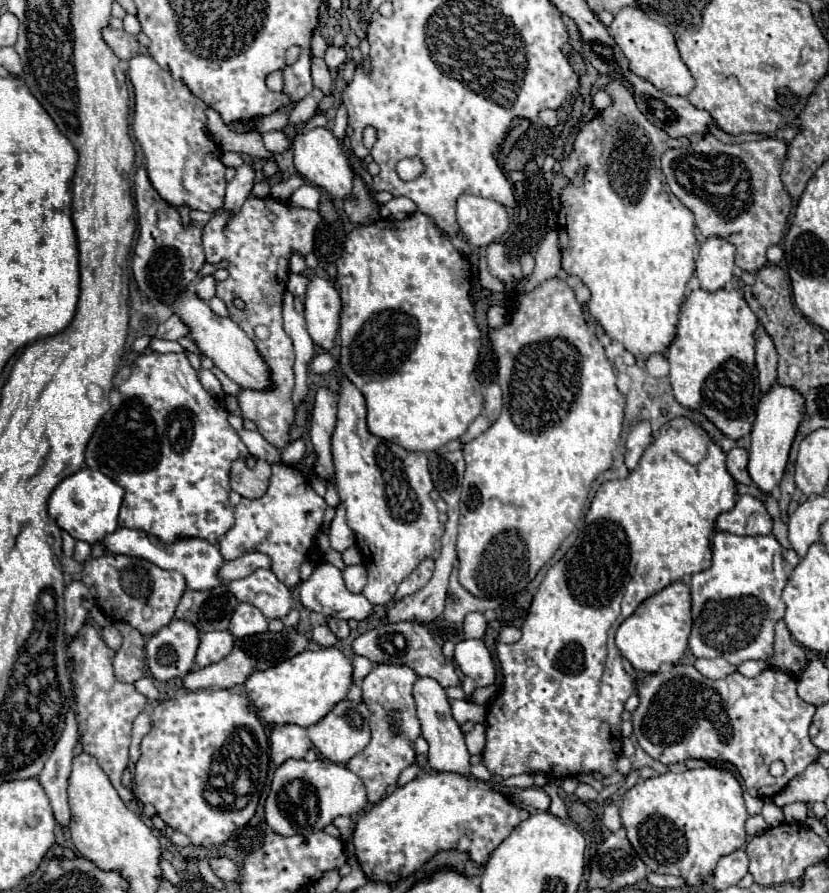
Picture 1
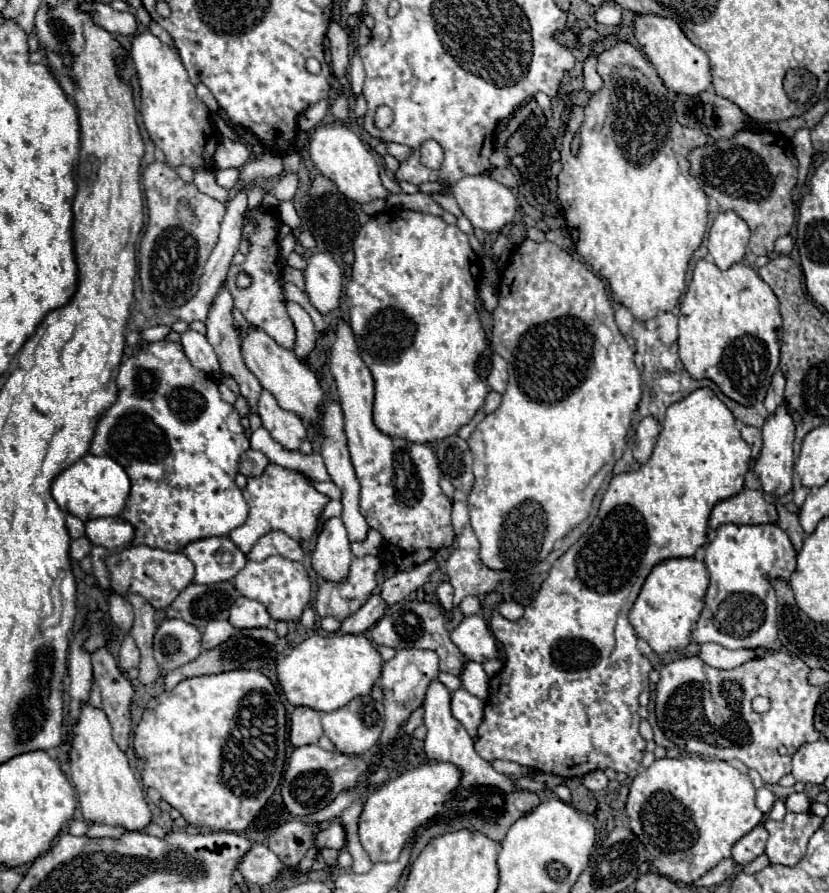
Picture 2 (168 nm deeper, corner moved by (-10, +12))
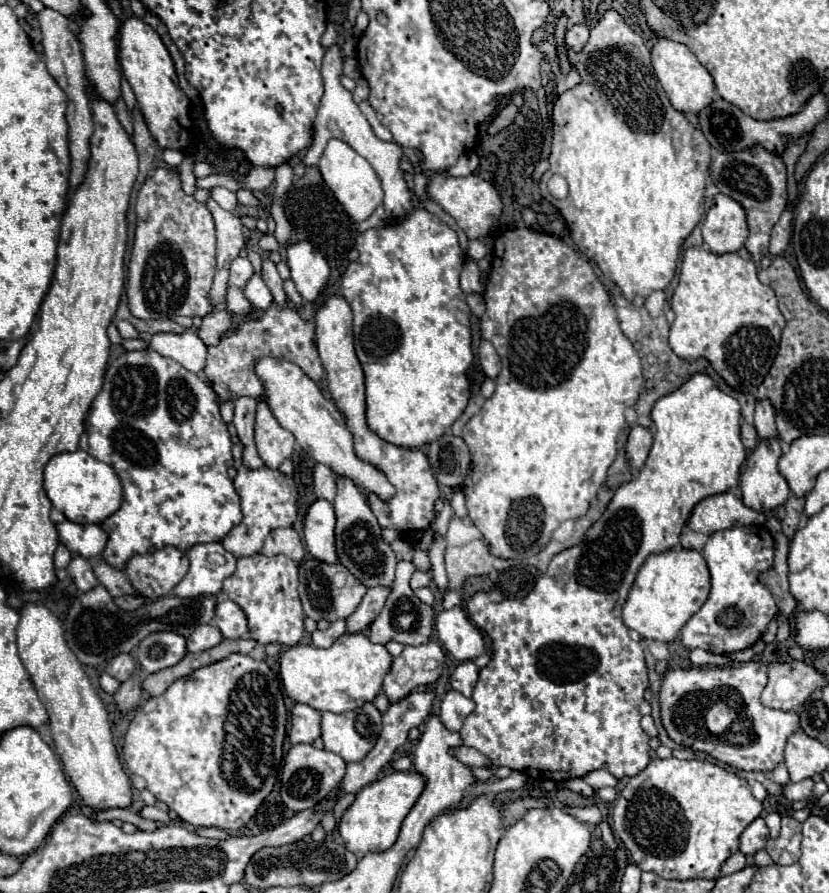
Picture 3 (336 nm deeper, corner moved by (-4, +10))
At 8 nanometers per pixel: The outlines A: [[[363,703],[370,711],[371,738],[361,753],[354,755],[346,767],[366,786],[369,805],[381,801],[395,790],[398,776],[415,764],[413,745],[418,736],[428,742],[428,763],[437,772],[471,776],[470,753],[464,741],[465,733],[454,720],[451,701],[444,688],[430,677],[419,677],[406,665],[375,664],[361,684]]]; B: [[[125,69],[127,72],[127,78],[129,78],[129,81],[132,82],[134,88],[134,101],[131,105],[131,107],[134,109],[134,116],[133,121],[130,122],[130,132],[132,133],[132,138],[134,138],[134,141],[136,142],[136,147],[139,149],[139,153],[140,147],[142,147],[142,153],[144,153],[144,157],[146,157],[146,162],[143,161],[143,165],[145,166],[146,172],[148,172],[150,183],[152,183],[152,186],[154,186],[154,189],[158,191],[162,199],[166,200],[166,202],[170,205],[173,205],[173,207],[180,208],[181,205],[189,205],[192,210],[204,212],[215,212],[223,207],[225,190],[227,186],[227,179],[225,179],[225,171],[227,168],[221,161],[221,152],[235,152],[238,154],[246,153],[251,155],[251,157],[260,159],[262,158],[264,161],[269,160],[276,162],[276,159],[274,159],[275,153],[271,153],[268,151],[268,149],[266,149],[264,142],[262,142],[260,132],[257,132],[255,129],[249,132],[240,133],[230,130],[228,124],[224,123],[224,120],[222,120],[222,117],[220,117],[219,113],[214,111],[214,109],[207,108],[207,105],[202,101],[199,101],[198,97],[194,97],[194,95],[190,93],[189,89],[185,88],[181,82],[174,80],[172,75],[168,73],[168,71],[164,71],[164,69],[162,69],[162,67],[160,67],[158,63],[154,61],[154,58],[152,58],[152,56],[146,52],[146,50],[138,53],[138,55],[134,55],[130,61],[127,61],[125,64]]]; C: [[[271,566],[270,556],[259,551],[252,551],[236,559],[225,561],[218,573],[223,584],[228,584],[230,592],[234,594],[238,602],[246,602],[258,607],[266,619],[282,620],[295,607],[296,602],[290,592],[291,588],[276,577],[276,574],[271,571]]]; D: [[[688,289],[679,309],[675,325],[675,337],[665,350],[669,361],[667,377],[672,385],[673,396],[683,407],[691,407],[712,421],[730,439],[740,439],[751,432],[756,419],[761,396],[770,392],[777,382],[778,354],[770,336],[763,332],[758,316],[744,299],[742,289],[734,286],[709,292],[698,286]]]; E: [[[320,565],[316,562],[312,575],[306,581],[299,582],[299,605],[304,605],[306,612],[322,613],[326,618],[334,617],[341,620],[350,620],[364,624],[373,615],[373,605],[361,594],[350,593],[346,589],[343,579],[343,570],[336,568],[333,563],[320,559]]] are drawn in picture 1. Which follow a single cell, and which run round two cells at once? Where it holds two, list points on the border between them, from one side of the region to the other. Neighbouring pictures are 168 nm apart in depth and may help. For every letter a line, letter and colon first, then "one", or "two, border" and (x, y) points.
A: two, border (419, 677), (412, 685), (412, 696), (421, 735)
B: two, border (207, 108), (203, 112), (206, 129), (213, 142), (221, 151)
C: two, border (270, 569), (260, 567), (242, 578), (232, 580), (228, 584)
D: two, border (759, 324), (754, 332), (754, 358), (758, 372), (758, 387), (762, 394)
E: one

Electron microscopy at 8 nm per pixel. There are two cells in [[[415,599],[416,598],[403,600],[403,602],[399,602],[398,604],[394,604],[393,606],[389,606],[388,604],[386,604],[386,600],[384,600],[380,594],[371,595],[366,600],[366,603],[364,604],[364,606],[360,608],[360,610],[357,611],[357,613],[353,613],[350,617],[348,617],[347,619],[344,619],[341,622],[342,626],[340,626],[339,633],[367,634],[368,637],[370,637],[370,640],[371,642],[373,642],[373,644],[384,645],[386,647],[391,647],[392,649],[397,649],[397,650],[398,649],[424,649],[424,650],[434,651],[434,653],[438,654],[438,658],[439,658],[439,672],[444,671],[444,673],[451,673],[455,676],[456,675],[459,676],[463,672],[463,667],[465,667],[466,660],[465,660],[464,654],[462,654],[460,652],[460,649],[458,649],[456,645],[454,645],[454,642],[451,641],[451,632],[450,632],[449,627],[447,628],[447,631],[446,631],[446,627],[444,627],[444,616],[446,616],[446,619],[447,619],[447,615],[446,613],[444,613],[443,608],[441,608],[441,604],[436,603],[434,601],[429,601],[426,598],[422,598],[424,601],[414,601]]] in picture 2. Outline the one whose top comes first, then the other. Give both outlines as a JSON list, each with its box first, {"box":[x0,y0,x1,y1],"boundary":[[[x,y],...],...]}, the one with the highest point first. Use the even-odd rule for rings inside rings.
[{"box":[339,594,389,634],"boundary":[[[380,594],[371,595],[357,613],[353,613],[341,622],[342,626],[340,626],[339,633],[368,634],[373,625],[386,615],[388,608],[389,605]]]},{"box":[368,598,465,675],"boundary":[[[416,598],[403,600],[398,604],[389,606],[386,615],[379,619],[373,628],[369,630],[368,637],[370,637],[373,644],[384,645],[386,647],[391,647],[392,649],[424,649],[429,651],[434,651],[438,654],[439,658],[439,672],[444,671],[444,673],[451,673],[453,675],[460,675],[463,672],[463,667],[465,667],[465,657],[464,654],[460,652],[460,649],[454,645],[454,642],[451,641],[451,632],[449,627],[444,627],[444,616],[447,615],[444,613],[441,604],[434,601],[429,601],[426,598],[422,598],[424,601],[414,601]]]}]

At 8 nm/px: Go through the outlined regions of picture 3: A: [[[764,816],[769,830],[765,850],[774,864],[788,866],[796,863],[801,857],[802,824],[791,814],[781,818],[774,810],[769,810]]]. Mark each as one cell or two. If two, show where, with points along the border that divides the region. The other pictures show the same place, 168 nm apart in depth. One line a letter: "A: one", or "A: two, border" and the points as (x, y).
A: two, border (781, 818), (778, 835), (775, 838), (769, 838)

